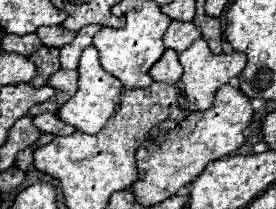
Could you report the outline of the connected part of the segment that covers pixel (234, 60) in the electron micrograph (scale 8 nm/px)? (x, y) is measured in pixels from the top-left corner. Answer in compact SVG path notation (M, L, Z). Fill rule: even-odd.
M198 38L188 50L184 50L180 54L180 64L184 68L184 74L182 78L178 80L178 88L182 90L184 98L180 102L180 106L188 108L190 112L194 110L208 110L210 104L214 104L214 94L216 90L230 82L232 78L236 78L244 66L246 66L248 58L242 56L242 52L230 52L230 54L214 54L210 48L208 48L208 42L204 38Z

